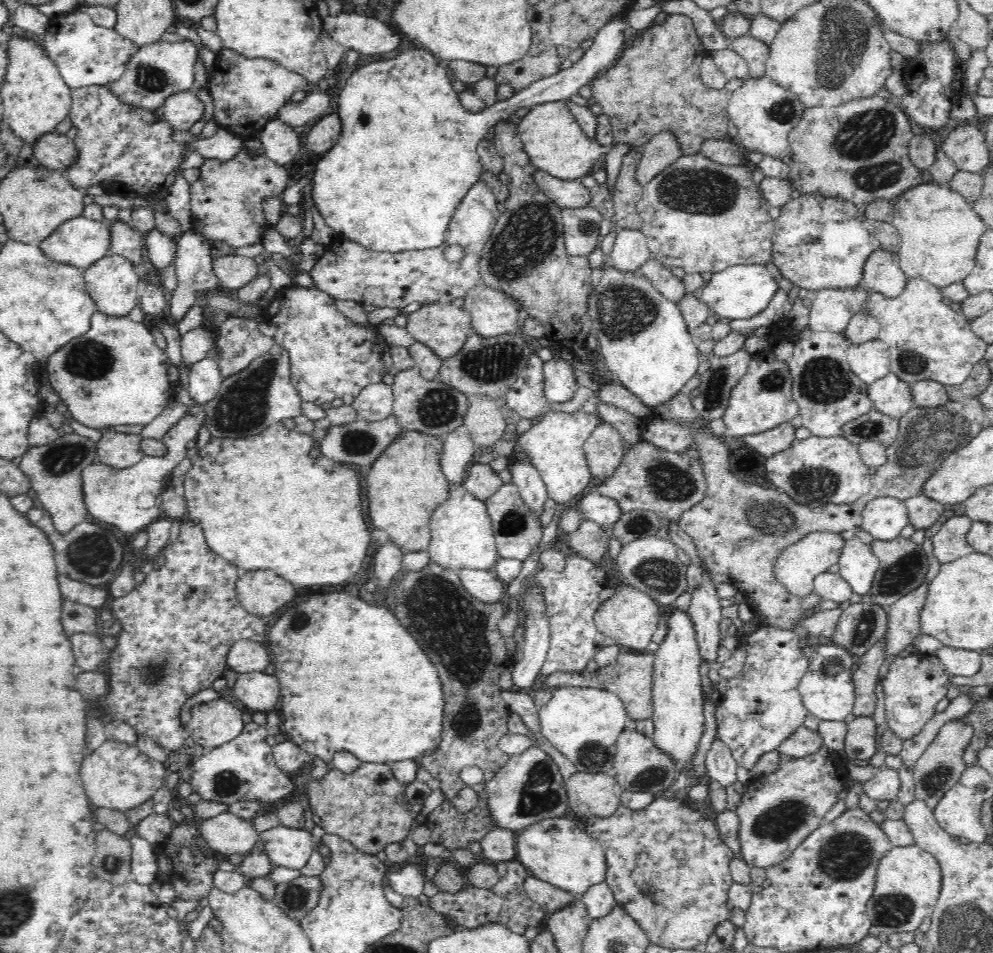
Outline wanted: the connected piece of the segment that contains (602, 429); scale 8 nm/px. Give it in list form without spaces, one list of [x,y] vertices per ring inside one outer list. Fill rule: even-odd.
[[[600,422],[584,441],[583,453],[593,482],[600,484],[614,476],[625,450],[616,430]]]

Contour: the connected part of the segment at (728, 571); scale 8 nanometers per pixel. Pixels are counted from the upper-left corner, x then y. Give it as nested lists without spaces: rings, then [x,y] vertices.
[[[676,394],[670,401],[658,403],[651,409],[652,414],[657,414],[660,417],[674,417],[680,423],[692,425],[692,429],[696,431],[696,441],[698,441],[696,449],[700,454],[700,463],[702,464],[707,484],[706,496],[704,496],[702,502],[699,502],[692,509],[685,510],[681,514],[681,517],[677,520],[679,528],[694,543],[694,547],[700,553],[701,560],[709,572],[712,575],[722,574],[728,576],[739,591],[739,599],[746,601],[754,612],[758,612],[764,616],[763,623],[786,629],[794,629],[793,622],[796,619],[813,615],[815,613],[814,608],[818,607],[822,600],[816,594],[804,599],[788,595],[788,591],[772,575],[774,560],[780,556],[782,548],[794,544],[796,540],[804,538],[806,534],[810,534],[811,532],[828,531],[840,533],[859,528],[861,526],[862,509],[870,496],[864,495],[858,497],[851,503],[841,505],[828,503],[810,508],[809,506],[802,506],[801,504],[796,504],[793,500],[789,500],[789,497],[784,492],[776,492],[776,490],[771,488],[764,489],[760,485],[753,485],[739,480],[737,476],[733,476],[734,470],[731,464],[728,464],[728,448],[726,448],[724,442],[718,440],[718,436],[714,435],[714,433],[709,434],[710,427],[708,430],[705,430],[705,428],[701,428],[699,424],[693,422],[698,414],[691,407],[690,399],[690,395]]]

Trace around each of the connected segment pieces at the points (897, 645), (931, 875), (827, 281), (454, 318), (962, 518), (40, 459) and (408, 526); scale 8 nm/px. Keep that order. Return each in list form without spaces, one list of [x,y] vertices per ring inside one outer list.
[[[924,578],[906,596],[900,596],[886,608],[889,615],[885,639],[888,657],[914,647],[914,640],[919,636],[917,616],[926,602],[927,592],[928,580]]]
[[[916,843],[893,845],[876,867],[875,887],[867,902],[871,924],[886,935],[923,928],[941,889],[941,868],[935,856]]]
[[[796,192],[790,202],[779,207],[779,216],[775,218],[775,229],[771,239],[770,265],[779,270],[781,277],[811,293],[824,287],[853,287],[862,283],[863,264],[867,261],[868,255],[880,247],[879,240],[870,229],[870,220],[862,209],[838,196],[812,192]]]
[[[445,301],[426,303],[418,310],[408,313],[405,329],[414,341],[428,345],[441,359],[456,354],[466,338],[475,333],[471,327],[470,313],[465,308],[457,308],[451,302]]]
[[[954,515],[943,521],[940,530],[932,536],[934,555],[941,564],[974,552],[966,541],[966,534],[972,522],[966,515]]]
[[[66,432],[43,445],[29,446],[20,456],[19,467],[28,475],[31,493],[36,495],[42,508],[52,515],[55,528],[63,534],[86,518],[82,490],[83,470],[88,463],[100,463],[96,445],[97,443],[87,437]]]
[[[402,427],[400,436],[380,451],[366,472],[370,520],[374,526],[384,528],[403,553],[427,550],[431,538],[430,515],[448,498],[449,482],[440,464],[442,447],[442,436]]]

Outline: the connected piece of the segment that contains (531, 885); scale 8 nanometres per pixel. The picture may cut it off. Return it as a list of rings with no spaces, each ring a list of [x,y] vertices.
[[[528,874],[523,880],[524,892],[546,912],[552,912],[574,899],[574,894]]]

